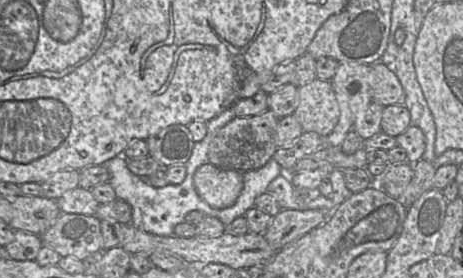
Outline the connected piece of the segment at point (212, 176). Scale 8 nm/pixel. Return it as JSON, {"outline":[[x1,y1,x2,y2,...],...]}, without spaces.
{"outline":[[207,162,194,173,194,187,211,207,224,209,234,205,243,189,243,172,223,170]]}

